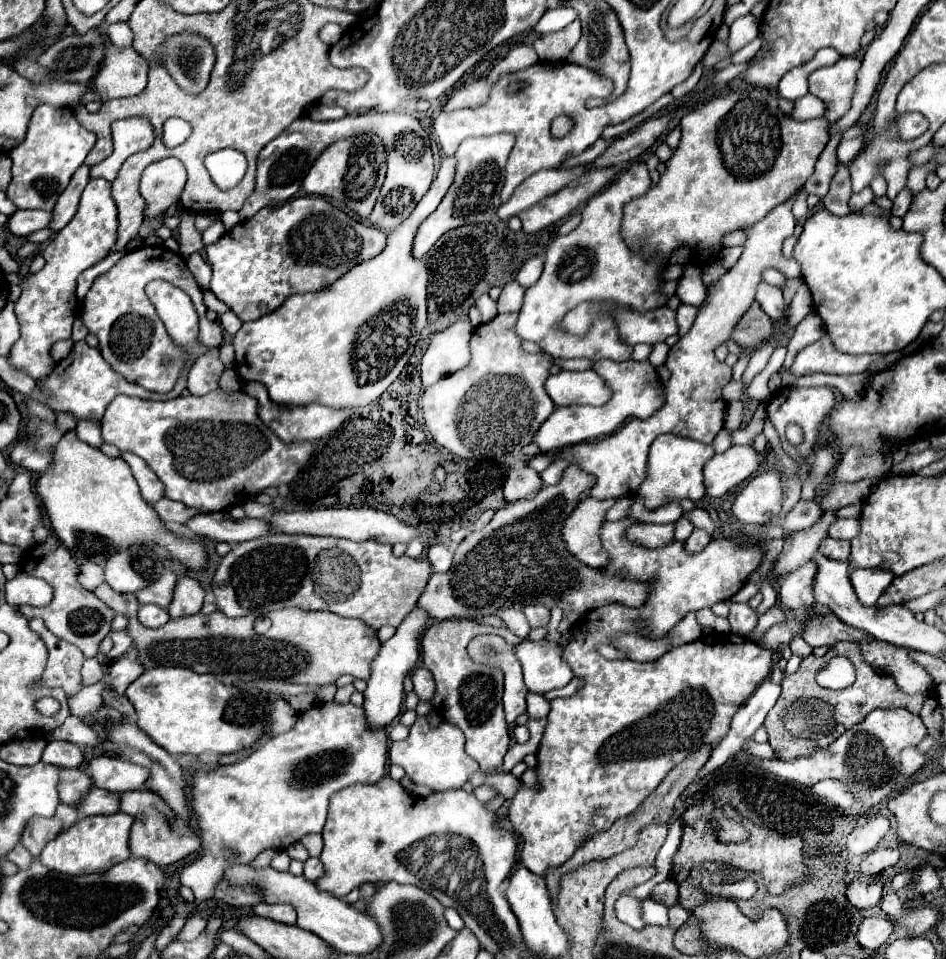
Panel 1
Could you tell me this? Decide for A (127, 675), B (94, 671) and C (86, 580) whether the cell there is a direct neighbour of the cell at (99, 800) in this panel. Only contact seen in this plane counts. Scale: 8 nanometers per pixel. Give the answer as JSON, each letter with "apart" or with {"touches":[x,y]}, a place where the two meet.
{"A":"apart","B":"apart","C":"apart"}

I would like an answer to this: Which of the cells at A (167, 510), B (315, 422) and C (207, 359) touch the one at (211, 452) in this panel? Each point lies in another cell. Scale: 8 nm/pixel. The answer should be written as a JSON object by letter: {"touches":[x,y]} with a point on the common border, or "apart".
{"A":{"touches":[185,503]},"B":{"touches":[268,427]},"C":{"touches":[203,395]}}

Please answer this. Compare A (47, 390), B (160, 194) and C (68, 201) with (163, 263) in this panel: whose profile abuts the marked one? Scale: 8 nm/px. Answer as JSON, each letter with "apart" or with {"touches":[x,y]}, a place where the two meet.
{"A":{"touches":[132,381]},"B":"apart","C":"apart"}

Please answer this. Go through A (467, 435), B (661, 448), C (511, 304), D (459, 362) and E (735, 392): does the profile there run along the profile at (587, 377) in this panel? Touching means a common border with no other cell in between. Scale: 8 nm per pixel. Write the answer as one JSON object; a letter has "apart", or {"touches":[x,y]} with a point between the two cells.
{"A":{"touches":[547,392]},"B":"apart","C":"apart","D":"apart","E":"apart"}

